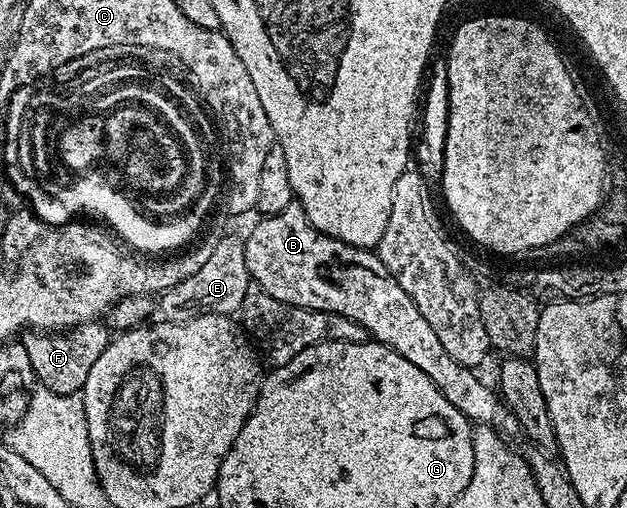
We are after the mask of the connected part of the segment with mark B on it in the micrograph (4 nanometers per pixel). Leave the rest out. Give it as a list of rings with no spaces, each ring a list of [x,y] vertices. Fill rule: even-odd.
[[[299,204],[260,218],[261,222],[244,238],[247,271],[264,293],[279,299],[286,307],[314,309],[316,313],[334,313],[355,322],[372,340],[399,351],[407,363],[415,363],[439,391],[474,426],[495,430],[506,439],[522,436],[515,415],[501,400],[492,384],[484,385],[474,370],[455,363],[447,355],[431,323],[423,319],[419,307],[395,283],[391,271],[383,267],[373,249],[360,249],[318,231]]]

